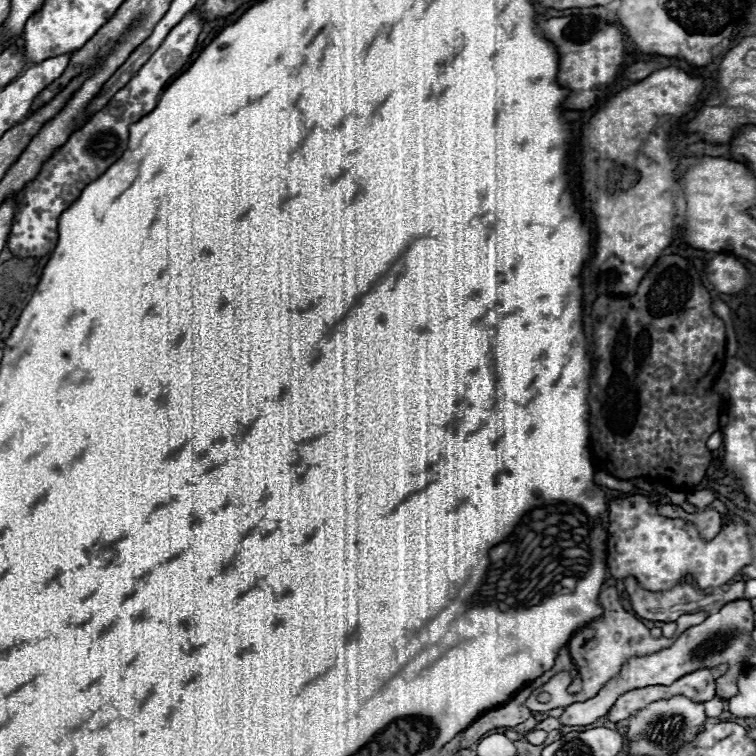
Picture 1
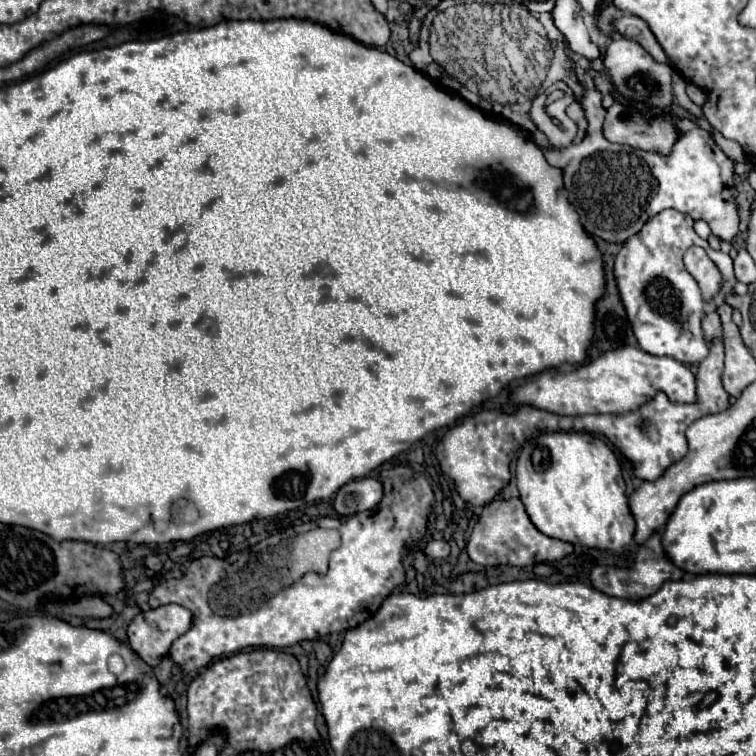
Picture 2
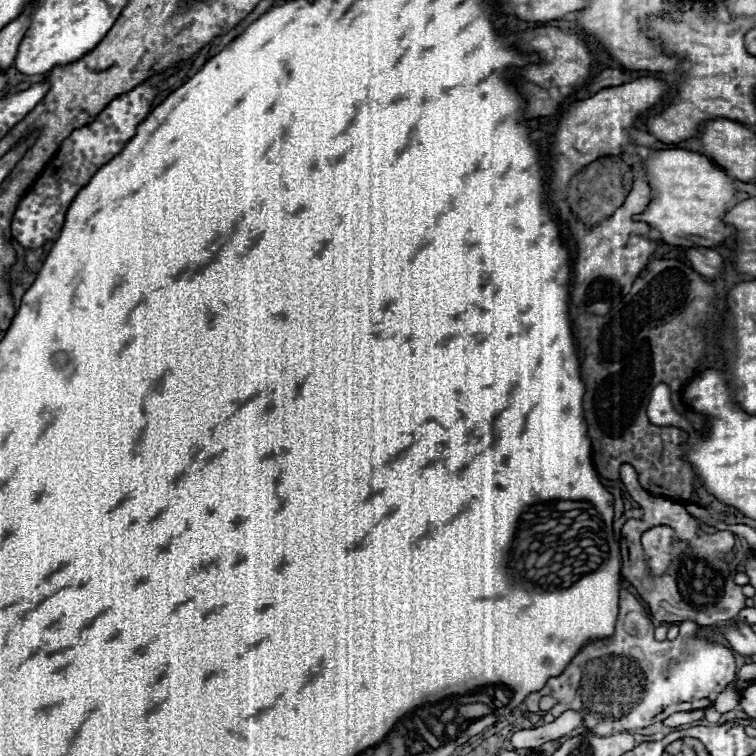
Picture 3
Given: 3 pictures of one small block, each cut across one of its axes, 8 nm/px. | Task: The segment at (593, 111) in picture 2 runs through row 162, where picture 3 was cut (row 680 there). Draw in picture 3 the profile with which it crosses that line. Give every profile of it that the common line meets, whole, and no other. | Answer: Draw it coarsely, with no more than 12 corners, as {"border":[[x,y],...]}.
{"border":[[628,590],[612,638],[530,694],[594,714],[594,736],[700,710],[736,680],[734,652],[676,640]]}

